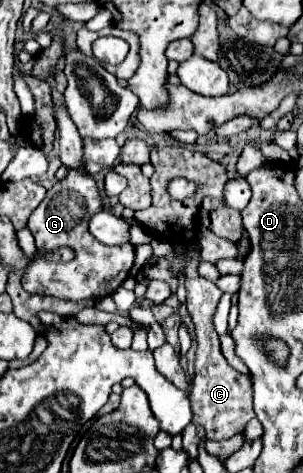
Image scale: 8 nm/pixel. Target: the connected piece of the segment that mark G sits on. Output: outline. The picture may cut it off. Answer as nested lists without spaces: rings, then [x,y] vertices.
[[[54,104],[54,120],[58,124],[58,142],[60,142],[60,160],[66,168],[70,168],[68,176],[56,182],[48,192],[40,206],[30,214],[28,228],[36,238],[36,248],[42,252],[50,252],[58,246],[70,246],[76,252],[76,260],[70,264],[46,264],[44,260],[34,260],[22,278],[22,288],[28,294],[52,296],[58,300],[98,300],[110,296],[128,276],[134,264],[135,247],[130,243],[116,246],[100,244],[88,232],[88,218],[104,208],[104,202],[98,194],[96,182],[80,170],[82,166],[82,138],[78,136],[78,128],[70,120],[64,104]]]

